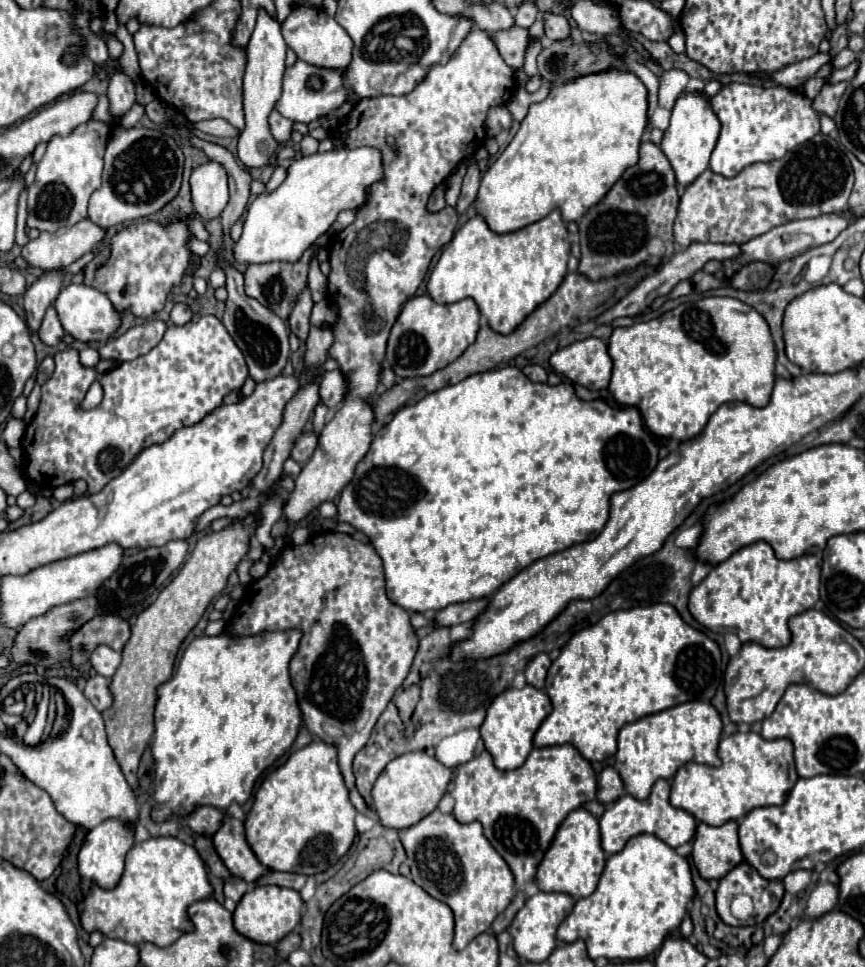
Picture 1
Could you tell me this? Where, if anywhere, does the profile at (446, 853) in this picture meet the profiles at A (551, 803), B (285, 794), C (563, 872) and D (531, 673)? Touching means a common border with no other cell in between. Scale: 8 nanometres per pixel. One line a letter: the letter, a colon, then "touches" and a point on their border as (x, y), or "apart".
A: touches (499, 854)
B: apart
C: apart
D: apart

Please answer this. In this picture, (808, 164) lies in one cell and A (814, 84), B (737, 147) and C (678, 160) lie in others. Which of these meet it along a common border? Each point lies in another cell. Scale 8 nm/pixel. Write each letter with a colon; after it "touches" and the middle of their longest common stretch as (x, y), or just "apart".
A: apart
B: touches (760, 161)
C: touches (694, 178)

